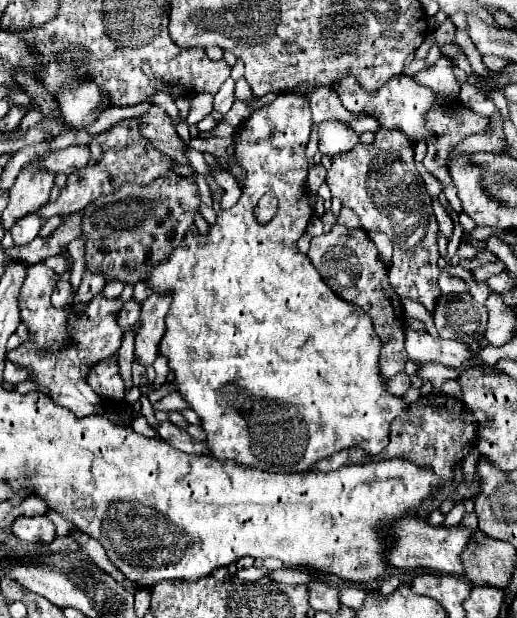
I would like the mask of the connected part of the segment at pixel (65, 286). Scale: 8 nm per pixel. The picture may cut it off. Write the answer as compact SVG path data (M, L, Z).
M66 265L62 277L58 279L56 283L56 289L52 293L52 305L54 307L64 307L64 305L72 305L72 299L74 299L74 287L70 283L70 275L72 275L72 269Z

